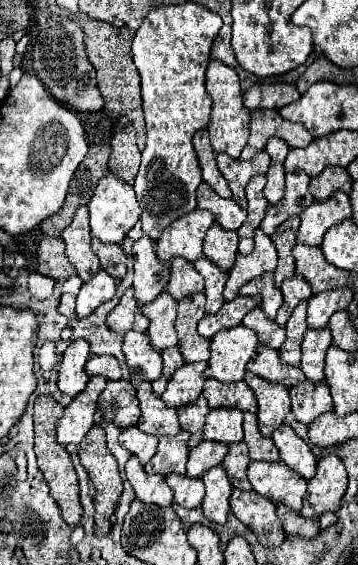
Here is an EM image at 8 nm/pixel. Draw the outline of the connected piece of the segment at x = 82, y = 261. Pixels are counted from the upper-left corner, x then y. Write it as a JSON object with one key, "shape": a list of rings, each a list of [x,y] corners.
{"shape":[[[80,206],[74,214],[72,224],[62,232],[66,244],[66,258],[74,264],[78,276],[88,282],[98,270],[100,262],[90,248],[90,226],[88,226],[88,208]]]}

